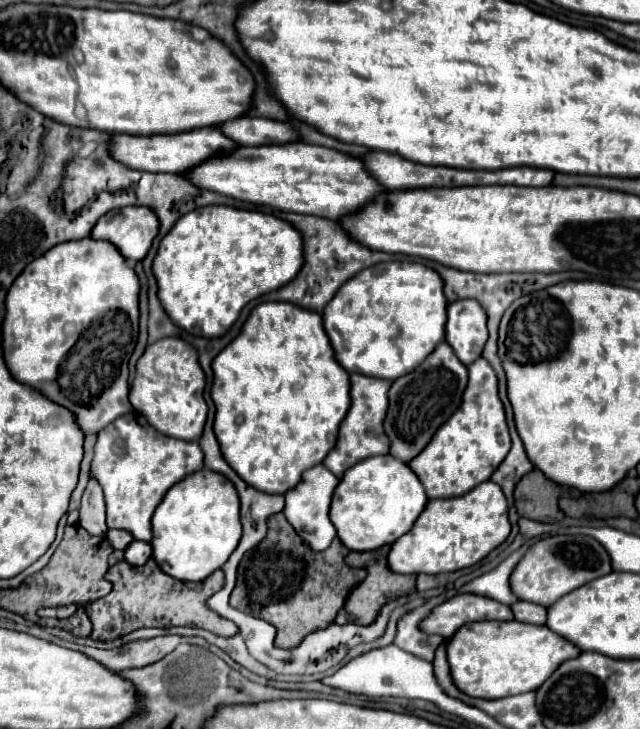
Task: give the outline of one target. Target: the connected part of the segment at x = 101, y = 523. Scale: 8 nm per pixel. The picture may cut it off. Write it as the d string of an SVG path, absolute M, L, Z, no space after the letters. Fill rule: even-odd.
M95 479L89 481L89 485L83 493L83 501L81 501L81 509L79 509L79 525L83 529L87 529L91 535L103 537L107 533L103 491L101 491L99 483L95 483Z

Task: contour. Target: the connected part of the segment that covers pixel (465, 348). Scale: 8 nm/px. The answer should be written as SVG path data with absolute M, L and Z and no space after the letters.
M475 299L453 301L447 307L447 343L461 363L471 365L483 353L487 341L487 313Z

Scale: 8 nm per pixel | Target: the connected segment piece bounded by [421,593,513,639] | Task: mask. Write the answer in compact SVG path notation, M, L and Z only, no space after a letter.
M463 593L435 607L435 611L427 619L423 619L421 629L425 633L435 633L435 635L443 635L445 639L451 639L461 625L471 621L485 621L485 619L511 621L513 611L509 605L503 605L495 599Z

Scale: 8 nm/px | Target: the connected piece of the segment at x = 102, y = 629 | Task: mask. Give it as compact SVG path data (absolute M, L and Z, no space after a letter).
M149 559L143 567L133 567L127 561L119 561L107 571L107 579L113 583L113 591L85 605L85 611L93 625L91 637L95 641L113 641L141 627L173 627L173 625L201 627L221 637L233 637L239 633L239 627L235 623L219 617L215 611L207 607L207 599L225 585L225 573L221 569L213 571L205 581L189 583L173 579L171 575L163 573L155 563L155 559Z

